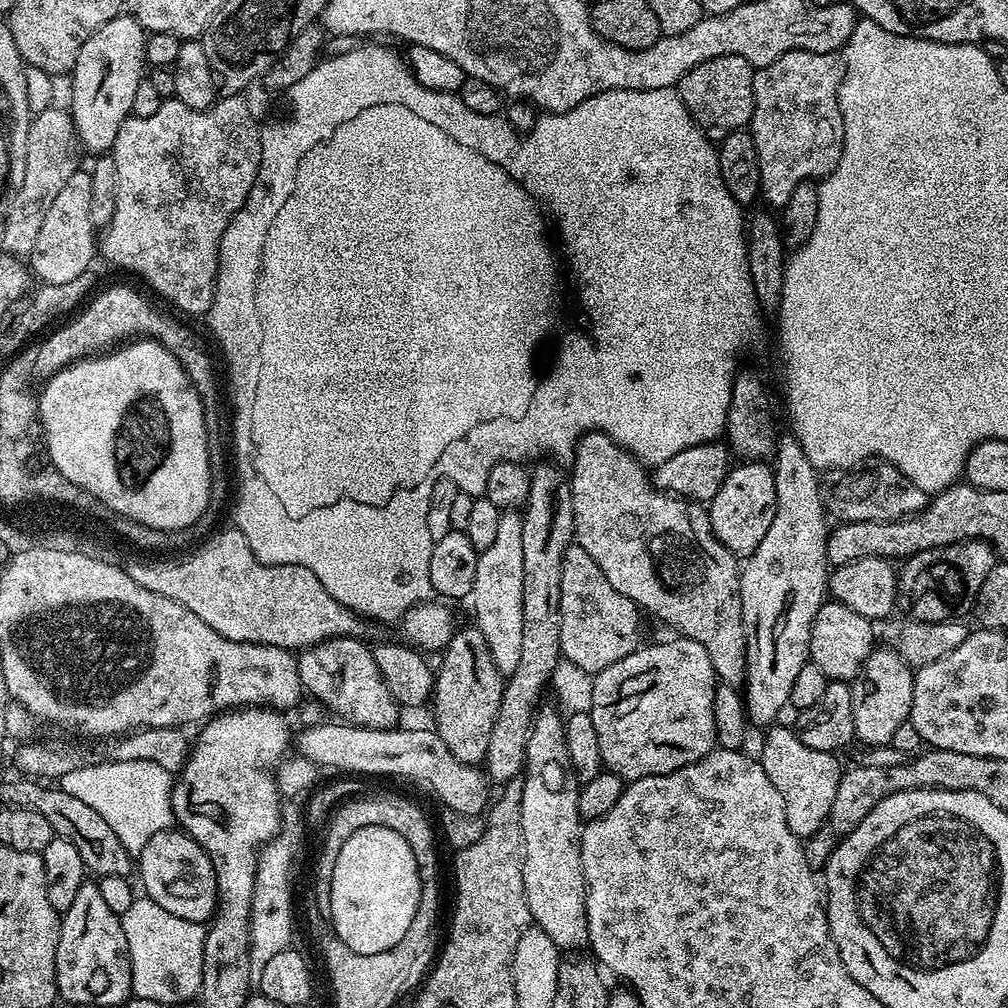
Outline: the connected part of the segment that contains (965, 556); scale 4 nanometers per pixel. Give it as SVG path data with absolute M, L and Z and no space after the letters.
M963 540L961 544L951 544L941 548L922 550L918 554L907 557L898 572L898 604L906 610L907 615L922 622L946 622L960 620L973 611L978 590L982 590L982 582L986 582L986 574L998 562L998 557L983 540Z

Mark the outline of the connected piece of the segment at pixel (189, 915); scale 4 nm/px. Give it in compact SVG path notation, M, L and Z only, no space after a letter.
M171 827L154 834L138 855L138 876L144 883L143 895L175 917L203 925L211 921L217 907L216 872L212 860L194 837Z

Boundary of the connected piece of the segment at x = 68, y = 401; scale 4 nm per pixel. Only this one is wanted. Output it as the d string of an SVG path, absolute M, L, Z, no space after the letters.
M136 338L123 346L113 347L103 354L77 360L75 364L66 366L60 372L51 373L44 384L44 392L39 393L38 420L44 423L44 440L48 443L47 459L56 471L61 472L74 486L88 493L93 501L105 504L109 513L125 516L142 526L150 526L154 530L162 530L169 534L180 532L191 524L196 524L204 516L208 503L212 500L212 456L208 453L210 433L208 423L204 417L204 407L200 401L198 390L190 382L186 370L178 362L178 358L166 350L154 338Z

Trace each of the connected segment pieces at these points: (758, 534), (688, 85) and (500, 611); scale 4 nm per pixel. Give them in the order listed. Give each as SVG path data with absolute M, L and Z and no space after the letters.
M740 462L729 467L722 486L718 486L718 494L707 501L706 507L710 526L722 542L737 558L747 558L758 550L758 542L766 538L766 530L770 530L770 522L774 522L776 513L776 483L774 468L768 462Z
M719 56L710 58L694 70L690 70L685 76L680 77L678 91L688 113L692 115L692 121L704 131L704 135L713 142L725 140L730 134L747 129L752 123L752 111L754 110L754 78L752 77L754 66L746 62L741 56Z
M501 511L494 542L478 553L478 571L474 574L470 603L472 612L476 615L474 627L488 643L494 666L501 674L512 673L517 669L522 655L522 518L517 511Z

